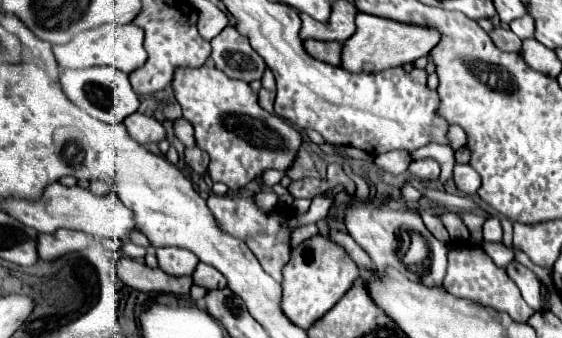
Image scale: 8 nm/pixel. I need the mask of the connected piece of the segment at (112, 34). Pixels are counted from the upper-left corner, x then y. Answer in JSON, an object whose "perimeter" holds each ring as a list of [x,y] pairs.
{"perimeter":[[[104,24],[74,36],[68,44],[54,46],[54,56],[58,66],[64,68],[90,68],[90,66],[114,66],[126,74],[140,68],[146,62],[146,50],[142,46],[144,32],[134,24]]]}

